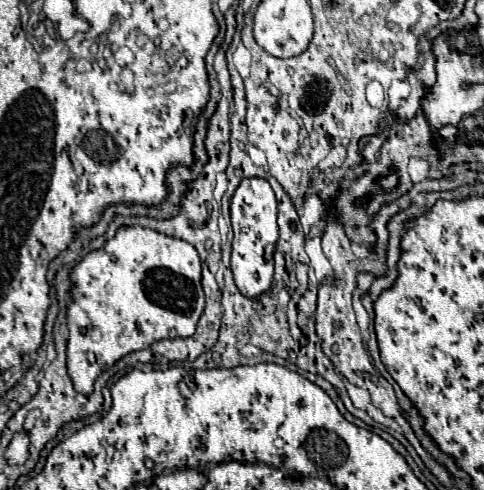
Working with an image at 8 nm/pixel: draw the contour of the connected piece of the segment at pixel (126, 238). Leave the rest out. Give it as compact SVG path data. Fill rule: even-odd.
M122 227L102 249L88 253L70 275L74 281L72 303L68 307L68 375L78 393L92 393L96 377L118 359L138 349L148 349L162 339L192 337L204 311L202 267L196 249L176 237L168 237L146 227Z

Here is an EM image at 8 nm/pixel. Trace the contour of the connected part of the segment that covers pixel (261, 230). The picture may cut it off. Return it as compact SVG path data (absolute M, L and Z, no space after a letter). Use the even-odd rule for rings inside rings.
M244 179L230 203L230 215L232 215L232 227L234 227L230 269L234 273L234 281L240 293L250 299L256 299L271 289L274 263L266 248L270 244L275 248L278 241L276 213L278 209L276 209L274 191L270 183L264 179Z

